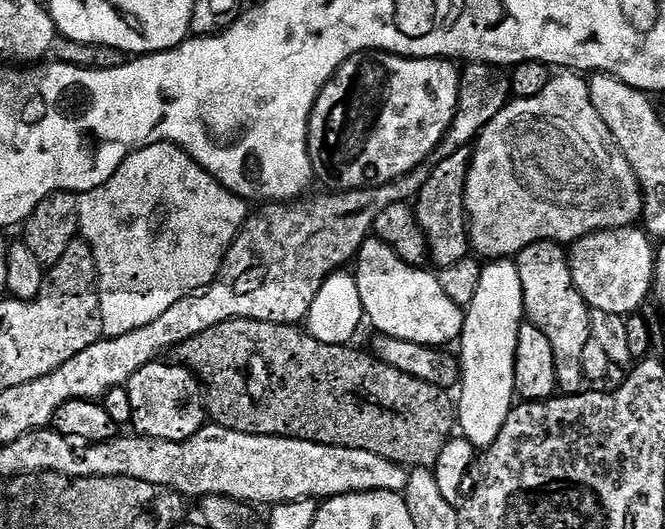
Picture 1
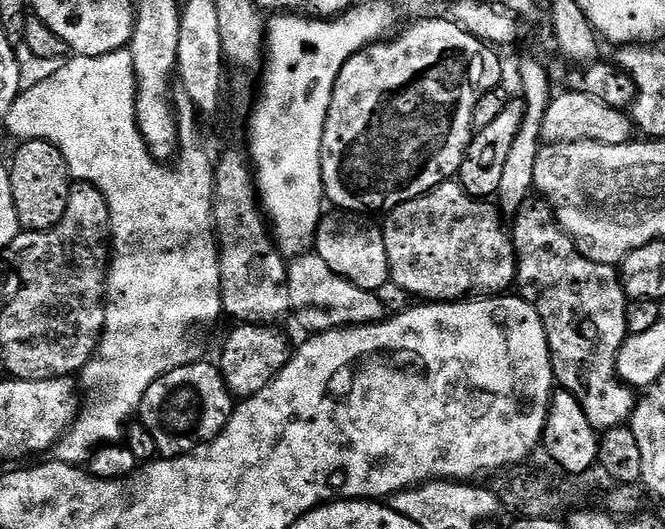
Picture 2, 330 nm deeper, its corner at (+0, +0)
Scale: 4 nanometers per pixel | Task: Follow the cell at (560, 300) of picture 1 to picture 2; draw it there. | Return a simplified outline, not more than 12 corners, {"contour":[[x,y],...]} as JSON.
{"contour":[[539,195],[510,224],[518,294],[555,383],[597,430],[636,405],[619,271]]}

